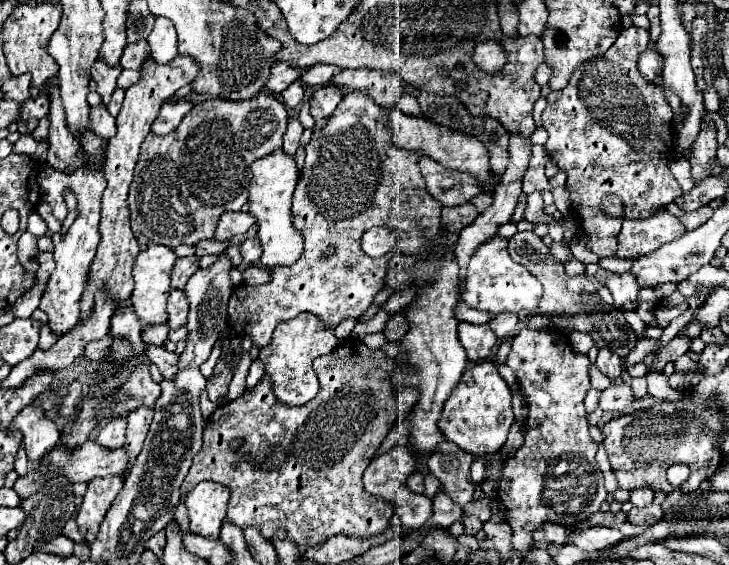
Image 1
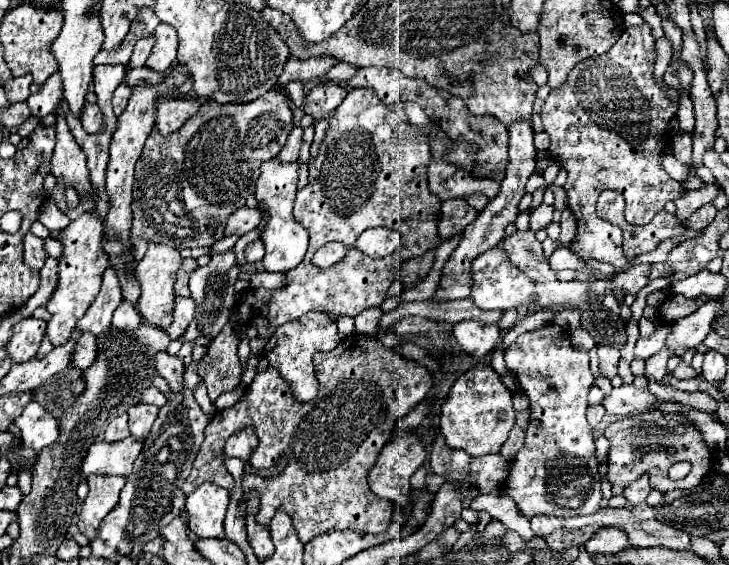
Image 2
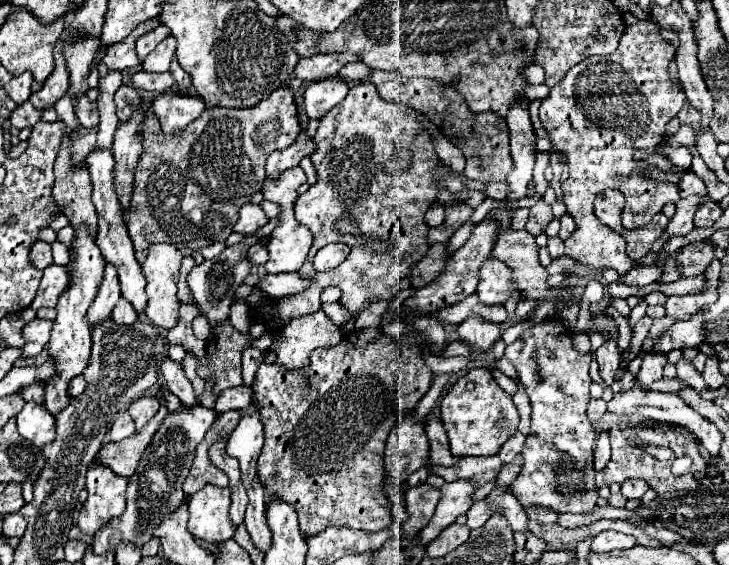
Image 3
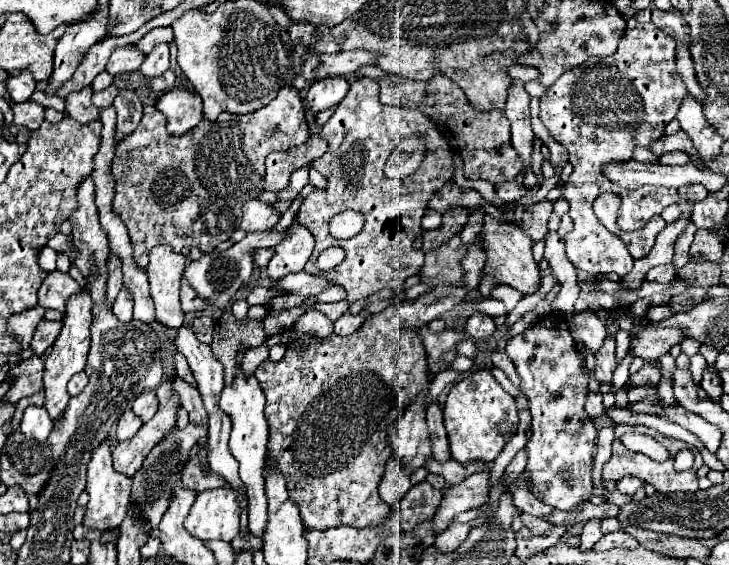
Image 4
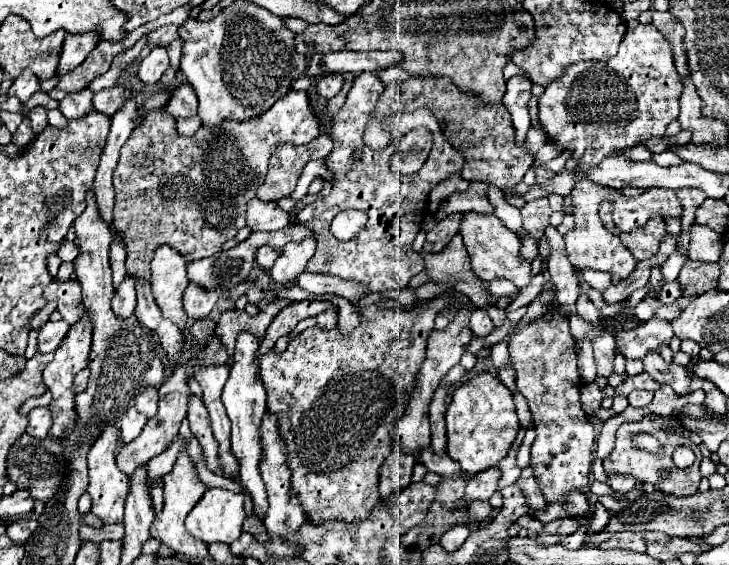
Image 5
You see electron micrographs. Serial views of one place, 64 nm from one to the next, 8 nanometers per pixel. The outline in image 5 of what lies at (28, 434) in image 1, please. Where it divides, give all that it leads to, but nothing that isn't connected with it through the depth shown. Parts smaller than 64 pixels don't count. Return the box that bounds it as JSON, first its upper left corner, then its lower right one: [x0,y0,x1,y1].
[26,408,52,440]

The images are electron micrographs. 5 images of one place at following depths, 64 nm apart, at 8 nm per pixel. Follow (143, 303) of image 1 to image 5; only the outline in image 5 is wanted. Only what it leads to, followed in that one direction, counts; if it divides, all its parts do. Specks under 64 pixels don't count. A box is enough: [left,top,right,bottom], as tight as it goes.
[152,246,188,330]

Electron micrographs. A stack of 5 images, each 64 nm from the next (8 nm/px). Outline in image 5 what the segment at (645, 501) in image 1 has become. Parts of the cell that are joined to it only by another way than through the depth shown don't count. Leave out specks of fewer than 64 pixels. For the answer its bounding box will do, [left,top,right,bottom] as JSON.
[608,476,638,492]

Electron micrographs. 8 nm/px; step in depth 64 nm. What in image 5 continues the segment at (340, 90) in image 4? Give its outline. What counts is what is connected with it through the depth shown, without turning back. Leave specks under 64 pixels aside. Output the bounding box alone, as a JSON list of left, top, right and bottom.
[316,74,344,100]

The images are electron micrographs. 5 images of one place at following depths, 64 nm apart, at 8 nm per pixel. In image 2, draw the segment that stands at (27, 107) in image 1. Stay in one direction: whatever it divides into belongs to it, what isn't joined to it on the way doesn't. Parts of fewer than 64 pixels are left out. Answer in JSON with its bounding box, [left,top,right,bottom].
[26,72,62,118]

